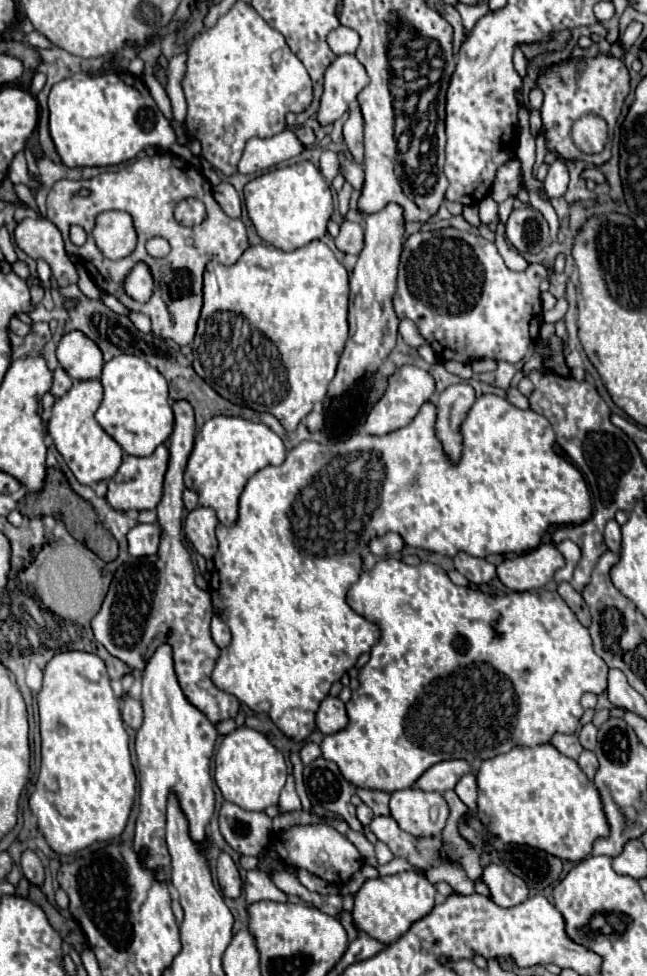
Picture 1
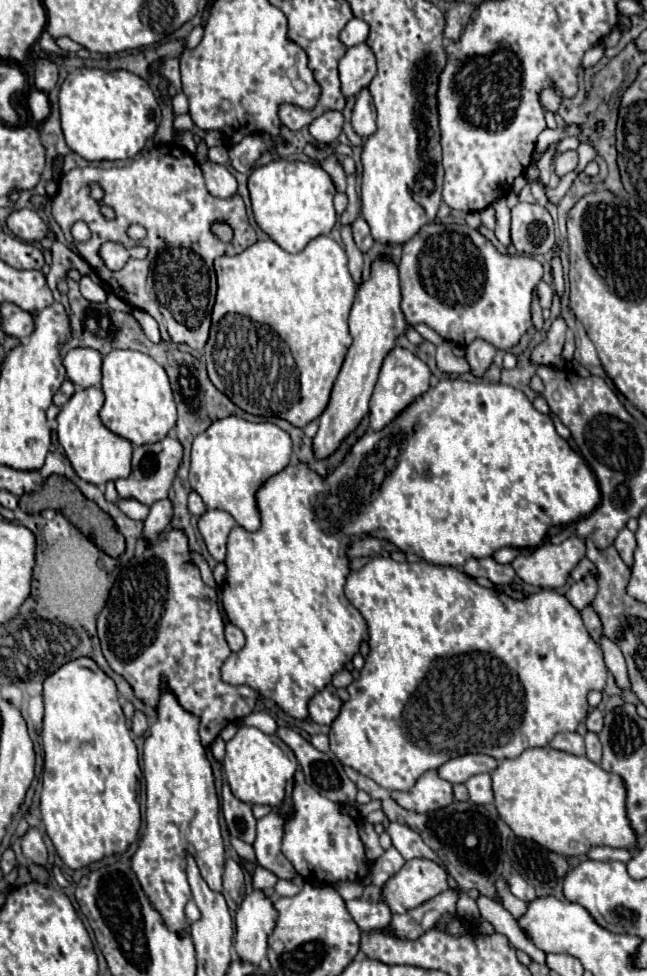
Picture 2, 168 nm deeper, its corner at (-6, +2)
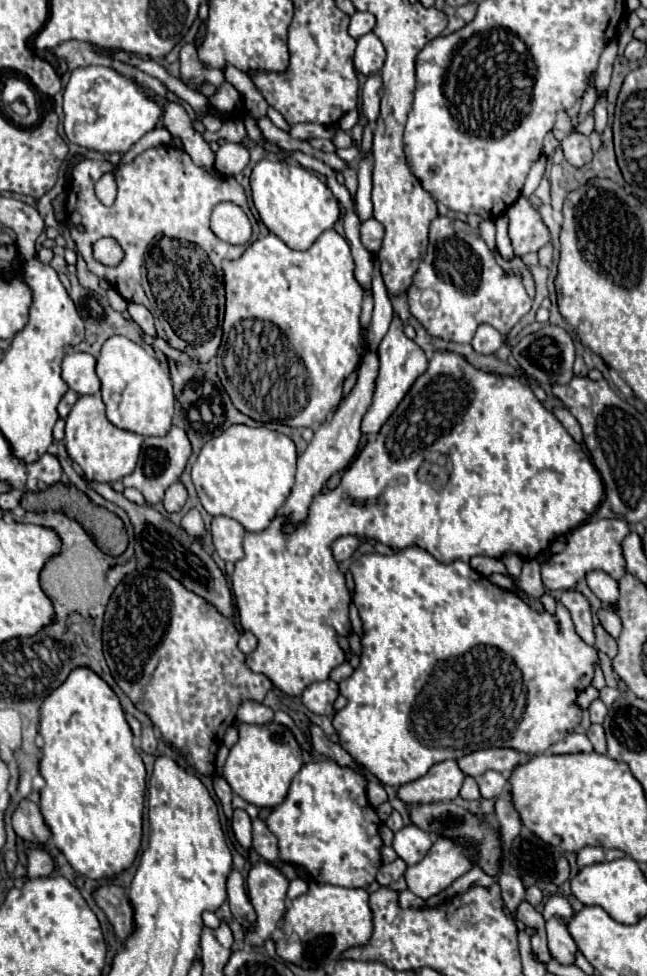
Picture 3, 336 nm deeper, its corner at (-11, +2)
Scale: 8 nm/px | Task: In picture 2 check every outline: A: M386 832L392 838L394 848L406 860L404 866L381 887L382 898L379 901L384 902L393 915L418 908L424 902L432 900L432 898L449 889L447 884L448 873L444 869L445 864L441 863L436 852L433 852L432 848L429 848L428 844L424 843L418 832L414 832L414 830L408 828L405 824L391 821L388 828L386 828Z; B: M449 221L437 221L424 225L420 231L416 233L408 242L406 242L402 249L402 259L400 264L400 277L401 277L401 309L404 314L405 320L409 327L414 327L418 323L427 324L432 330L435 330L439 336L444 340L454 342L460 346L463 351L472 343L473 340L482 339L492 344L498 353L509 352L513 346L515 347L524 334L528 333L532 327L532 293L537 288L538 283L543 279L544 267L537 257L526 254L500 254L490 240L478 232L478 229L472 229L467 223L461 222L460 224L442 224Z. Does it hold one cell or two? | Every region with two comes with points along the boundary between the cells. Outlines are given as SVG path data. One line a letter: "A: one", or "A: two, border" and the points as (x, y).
A: two, border (406, 861), (414, 857), (427, 858), (434, 860), (443, 868)
B: one

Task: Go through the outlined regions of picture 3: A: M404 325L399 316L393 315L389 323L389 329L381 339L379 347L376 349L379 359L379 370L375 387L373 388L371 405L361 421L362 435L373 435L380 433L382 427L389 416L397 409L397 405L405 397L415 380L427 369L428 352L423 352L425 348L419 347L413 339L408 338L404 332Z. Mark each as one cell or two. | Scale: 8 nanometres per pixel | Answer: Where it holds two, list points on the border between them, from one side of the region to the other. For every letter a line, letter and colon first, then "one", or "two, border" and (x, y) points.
A: one

